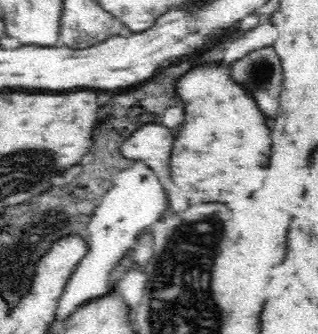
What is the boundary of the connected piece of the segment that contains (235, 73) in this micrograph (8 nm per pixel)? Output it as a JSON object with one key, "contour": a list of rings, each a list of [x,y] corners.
{"contour":[[[273,47],[256,49],[229,66],[230,77],[255,99],[266,118],[278,112],[282,66]]]}

